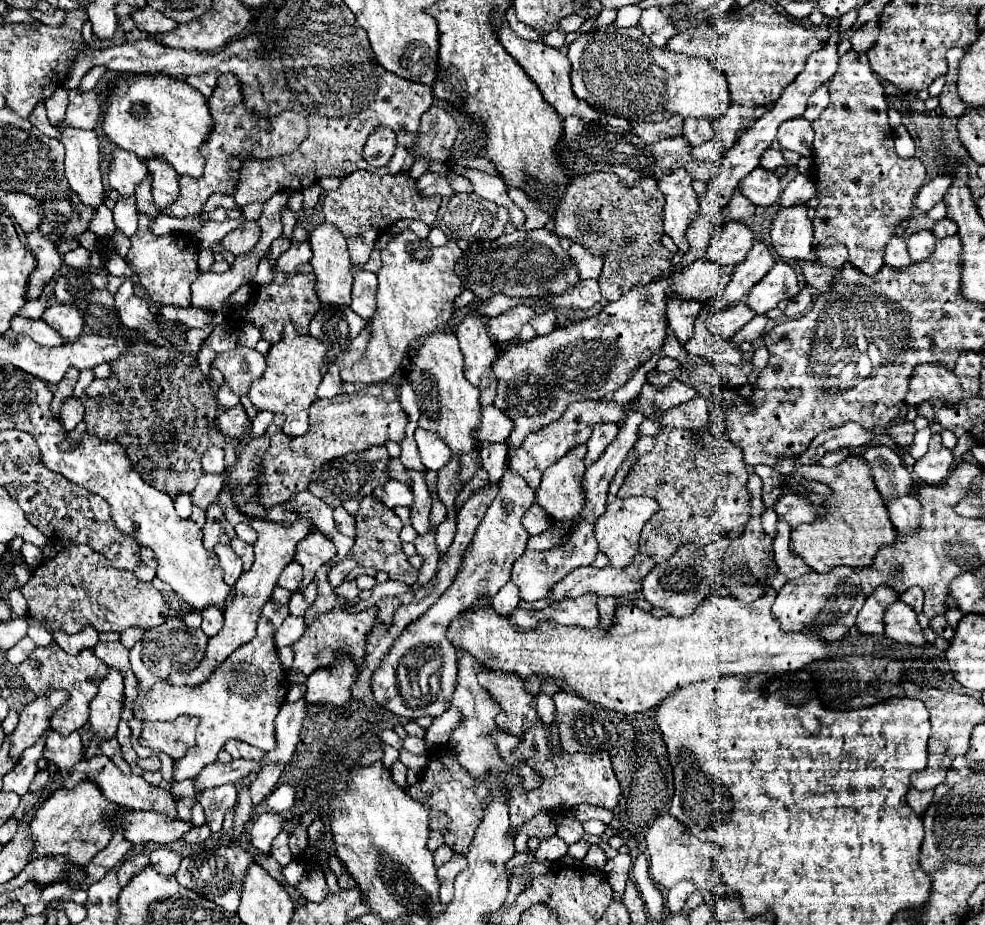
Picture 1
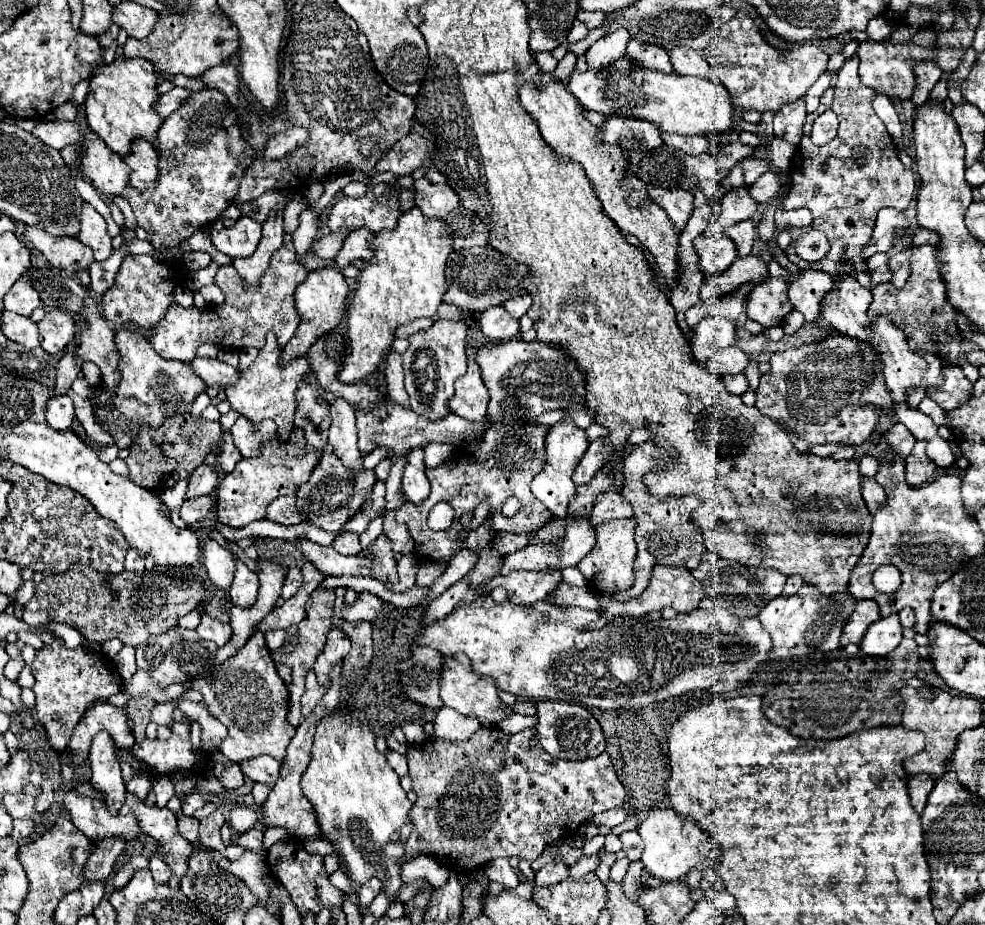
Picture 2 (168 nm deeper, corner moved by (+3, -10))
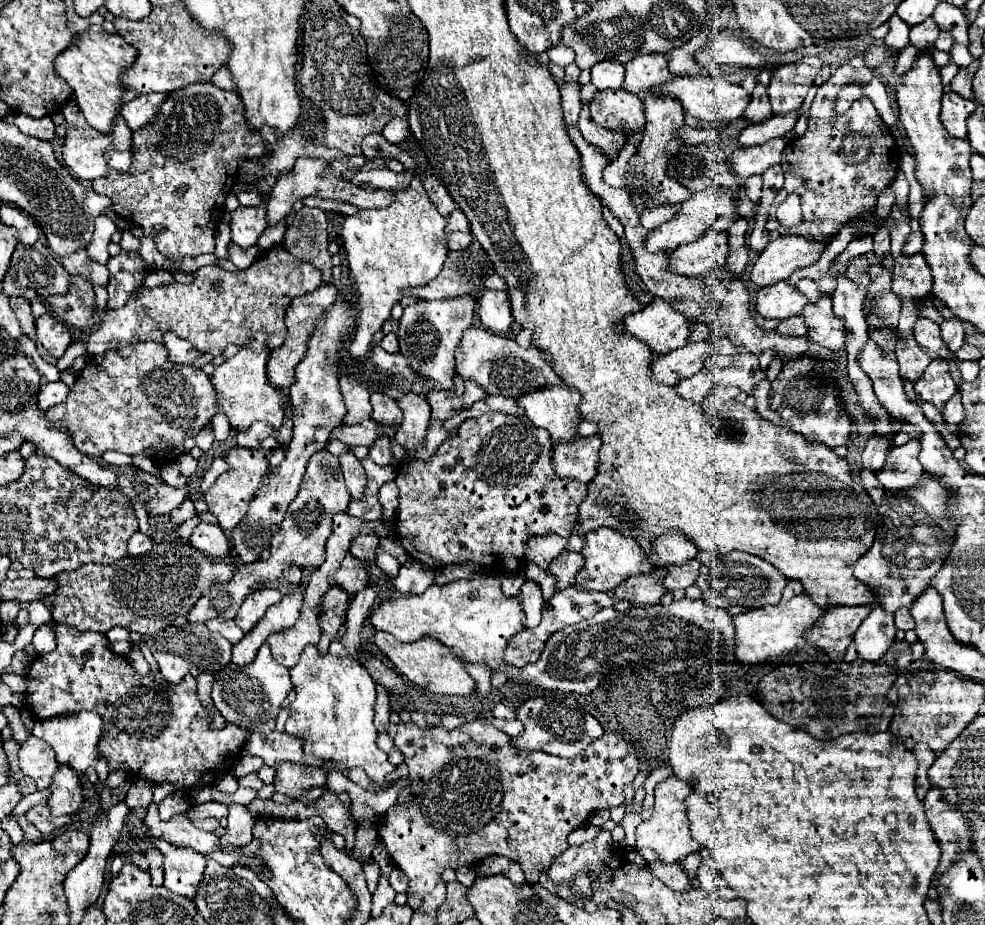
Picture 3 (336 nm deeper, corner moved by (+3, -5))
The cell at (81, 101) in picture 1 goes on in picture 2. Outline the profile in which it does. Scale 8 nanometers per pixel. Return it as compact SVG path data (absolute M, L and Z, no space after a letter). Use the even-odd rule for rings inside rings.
M40 121L32 129L32 135L58 151L64 149L66 145L74 145L82 137L82 133L78 131L78 123L74 123L74 121L72 123L68 123L68 121L52 121L52 123Z

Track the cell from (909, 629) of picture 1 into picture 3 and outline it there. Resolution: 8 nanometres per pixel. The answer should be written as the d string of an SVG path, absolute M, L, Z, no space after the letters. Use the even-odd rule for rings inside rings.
M876 606L866 616L862 626L858 626L854 634L854 644L862 660L878 662L884 656L884 652L890 648L894 638L896 638L894 616L882 610L880 606Z

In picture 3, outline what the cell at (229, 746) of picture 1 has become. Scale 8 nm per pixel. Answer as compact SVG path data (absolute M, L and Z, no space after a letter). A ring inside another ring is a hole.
M278 762L274 766L274 788L286 796L300 796L304 790L314 786L326 786L326 774L322 768L314 770L310 766L300 766L294 762Z

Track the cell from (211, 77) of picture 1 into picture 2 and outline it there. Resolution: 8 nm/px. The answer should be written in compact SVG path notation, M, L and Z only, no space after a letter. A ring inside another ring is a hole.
M174 87L172 91L164 93L164 95L156 101L154 109L156 109L158 115L162 115L162 119L166 119L170 113L174 113L174 111L188 99L188 95L190 95L190 91L186 91L186 89L182 89L182 87Z

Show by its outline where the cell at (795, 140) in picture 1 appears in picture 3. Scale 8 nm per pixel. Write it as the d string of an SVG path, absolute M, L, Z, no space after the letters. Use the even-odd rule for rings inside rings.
M802 58L792 64L782 64L774 74L768 86L768 96L774 114L786 116L798 110L814 84L816 74L822 68L820 58Z

